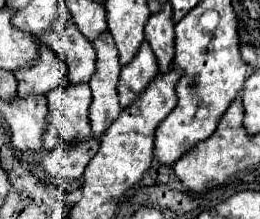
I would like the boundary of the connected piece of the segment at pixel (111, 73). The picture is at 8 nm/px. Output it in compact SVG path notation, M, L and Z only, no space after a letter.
M104 32L98 40L92 42L96 48L96 74L92 76L90 90L92 90L92 104L90 104L90 124L94 136L102 136L104 130L118 118L122 106L118 102L118 50L114 48L114 40L108 32Z

